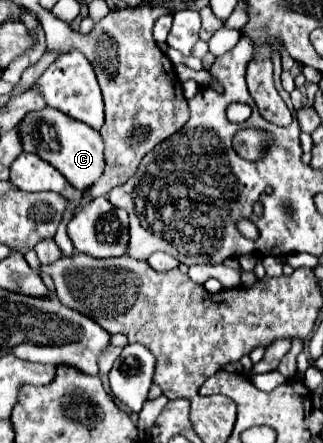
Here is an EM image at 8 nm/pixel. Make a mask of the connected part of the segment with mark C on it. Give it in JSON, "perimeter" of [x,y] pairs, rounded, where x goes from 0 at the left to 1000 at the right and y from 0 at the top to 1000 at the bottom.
{"perimeter":[[[130,246],[124,255],[93,255],[56,282],[74,341],[111,345],[136,363],[161,368],[235,427],[279,427],[322,386],[322,323],[303,296],[260,282],[254,273],[223,273],[173,246]]]}

